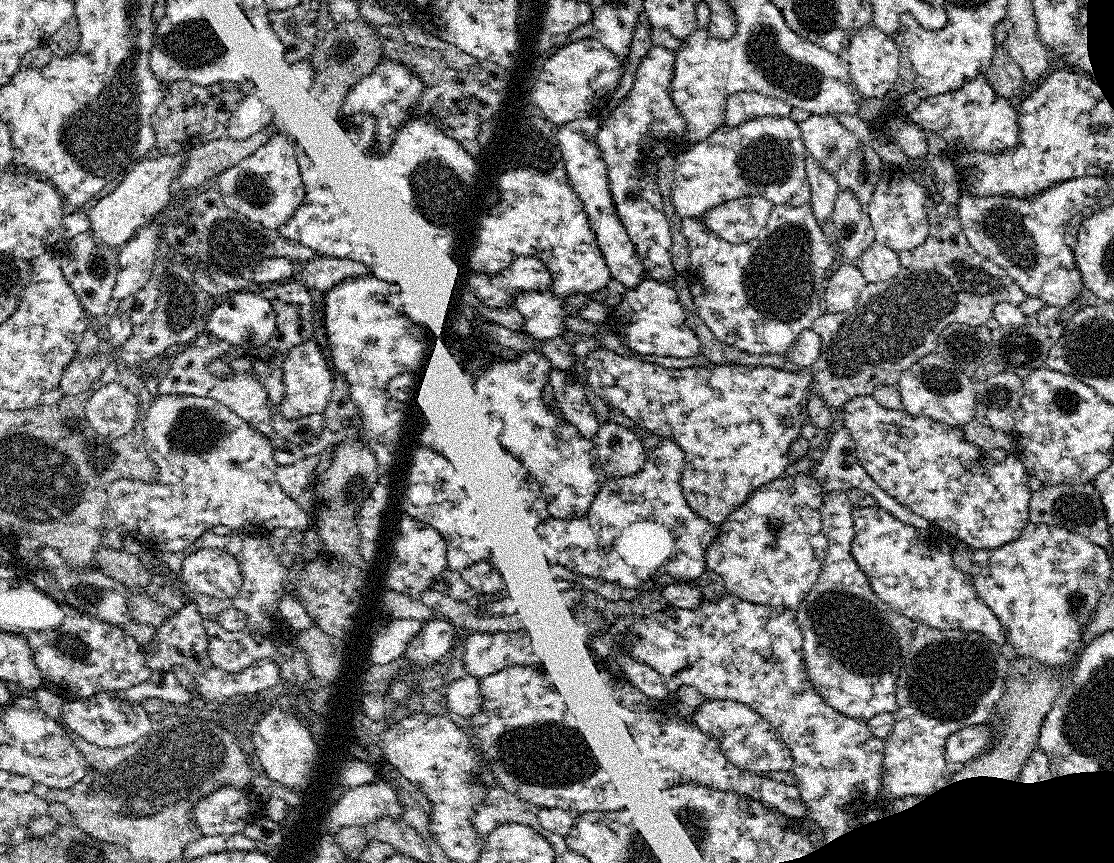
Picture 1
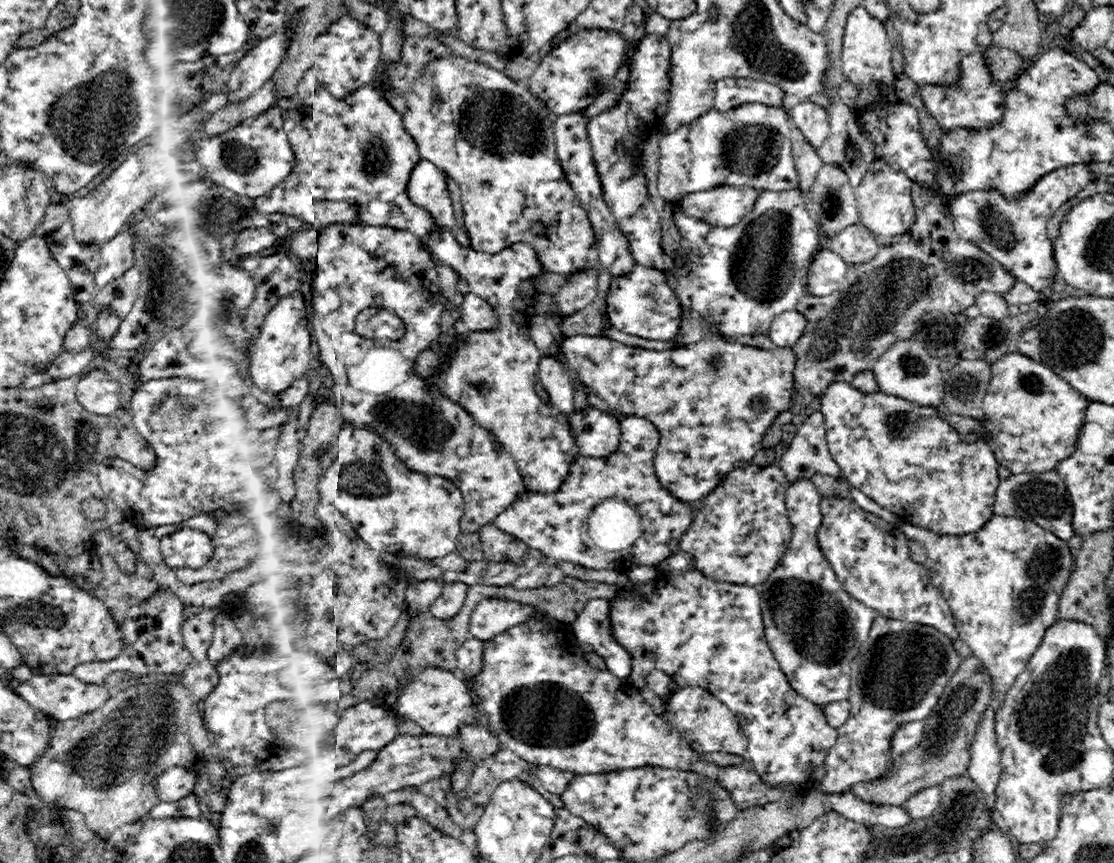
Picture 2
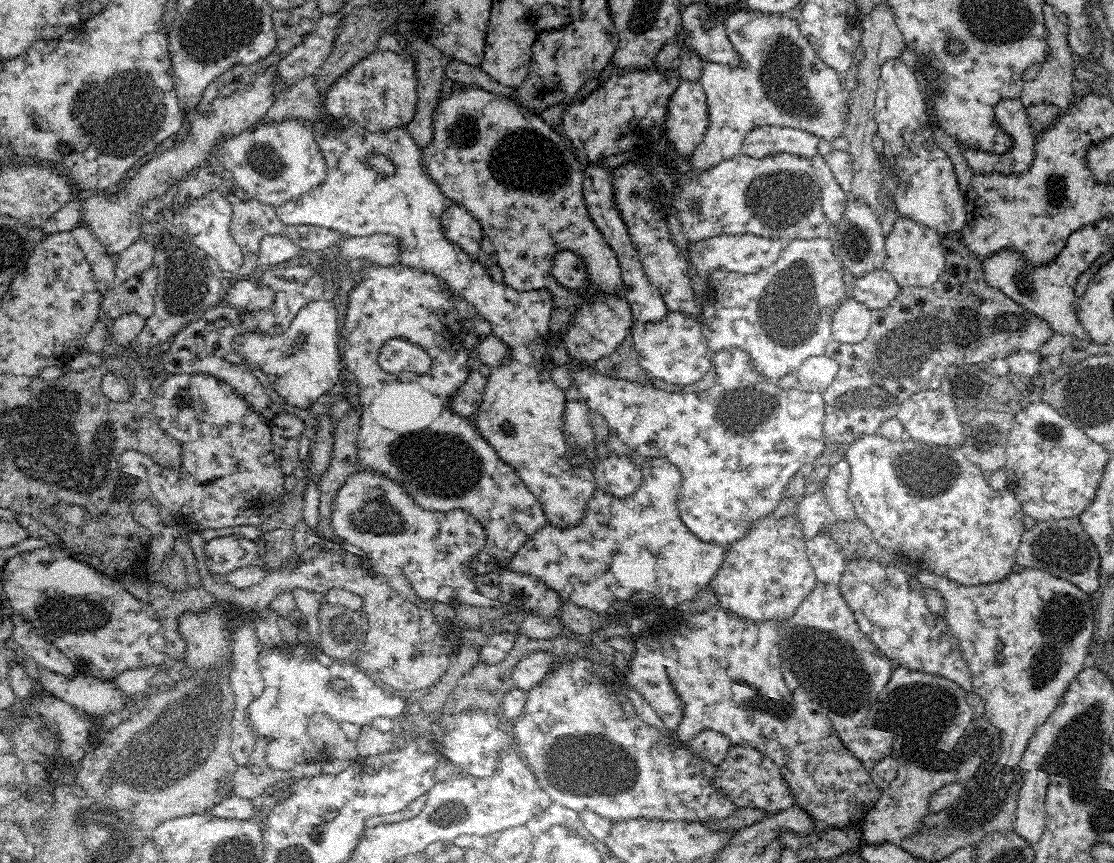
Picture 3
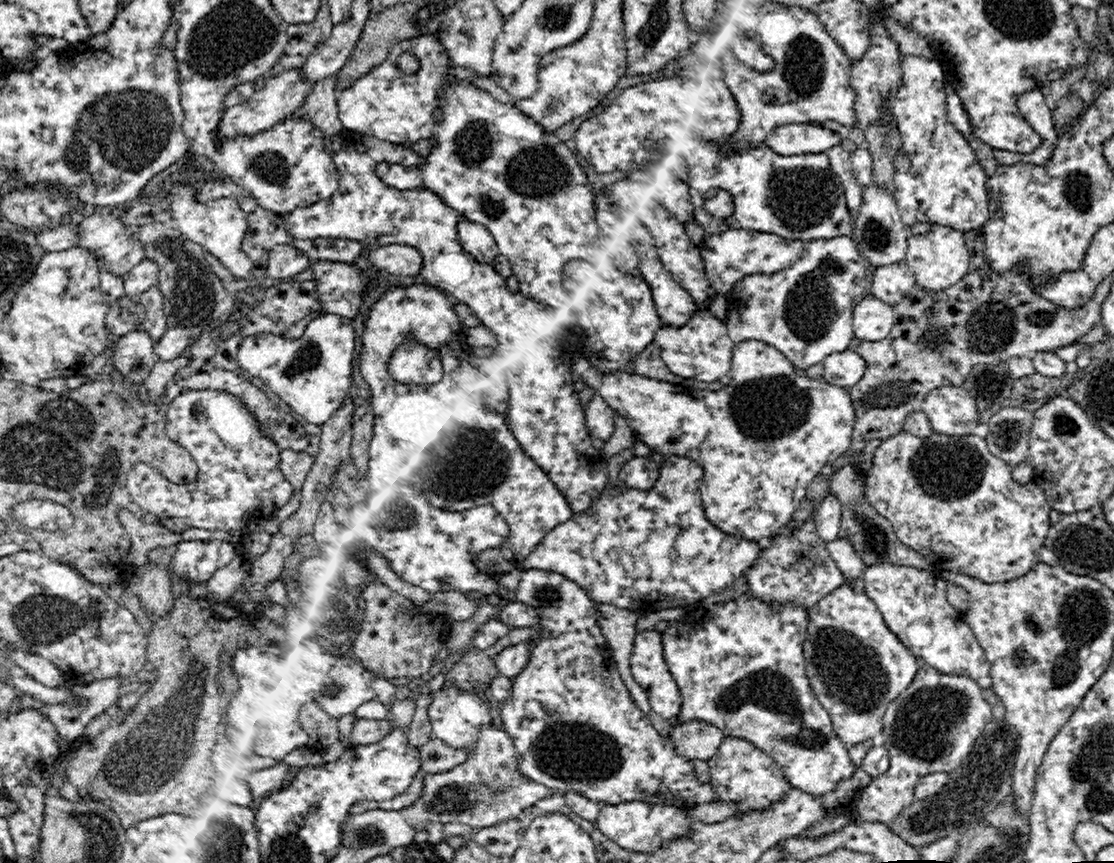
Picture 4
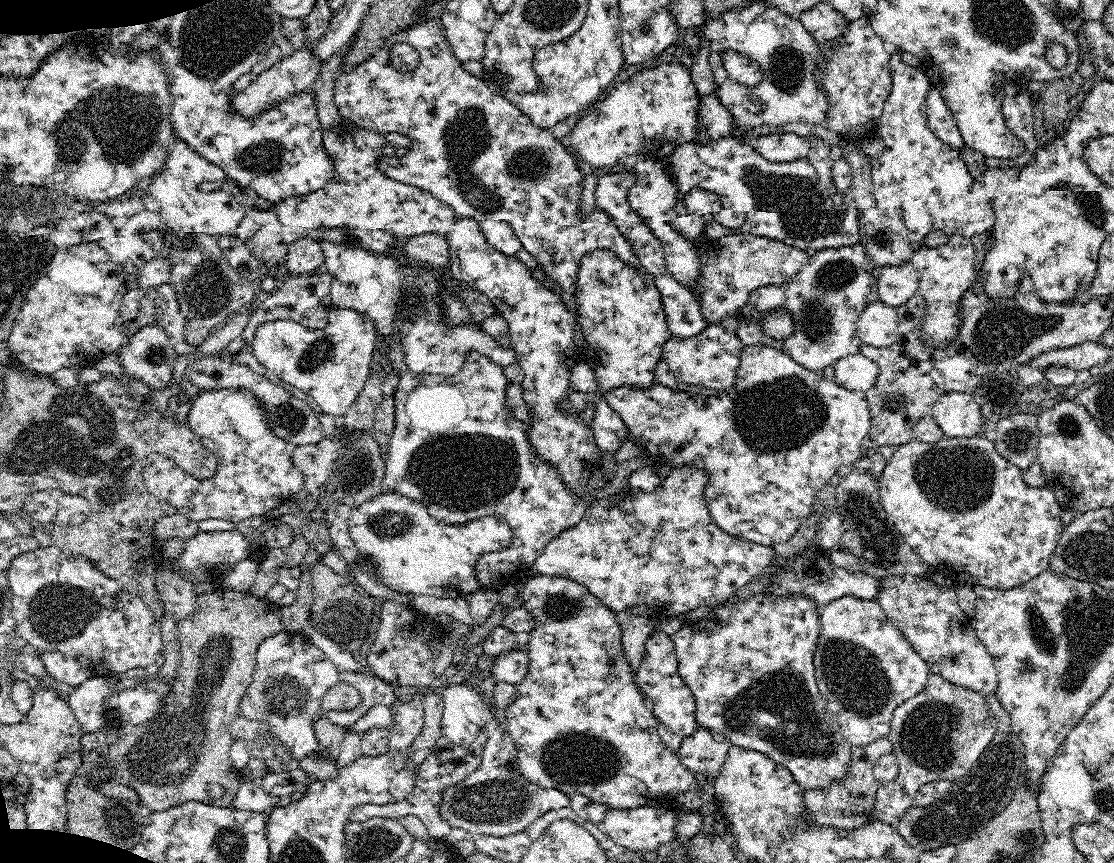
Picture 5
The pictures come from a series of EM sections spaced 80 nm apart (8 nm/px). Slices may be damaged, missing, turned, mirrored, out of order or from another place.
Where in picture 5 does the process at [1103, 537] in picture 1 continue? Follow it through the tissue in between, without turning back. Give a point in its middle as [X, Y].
[1095, 548]

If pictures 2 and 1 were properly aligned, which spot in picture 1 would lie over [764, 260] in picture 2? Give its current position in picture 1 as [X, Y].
[782, 277]

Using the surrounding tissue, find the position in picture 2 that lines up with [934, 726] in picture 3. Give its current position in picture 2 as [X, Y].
[919, 676]

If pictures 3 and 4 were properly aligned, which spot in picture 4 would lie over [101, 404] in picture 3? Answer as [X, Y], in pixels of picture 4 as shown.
[112, 416]

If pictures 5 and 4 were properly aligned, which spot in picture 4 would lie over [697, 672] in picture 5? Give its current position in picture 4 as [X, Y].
[690, 666]

